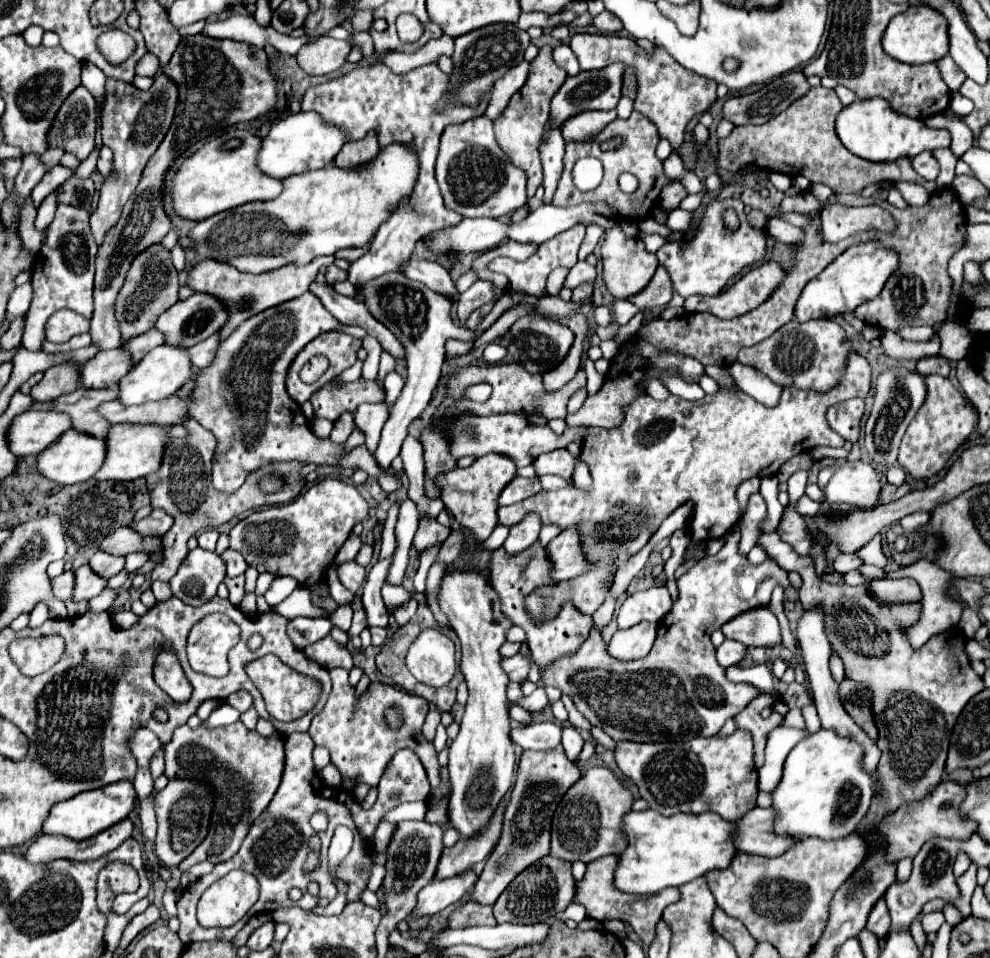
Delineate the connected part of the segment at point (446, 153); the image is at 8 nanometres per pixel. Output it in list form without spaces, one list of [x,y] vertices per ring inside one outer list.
[[[475,117],[461,125],[449,125],[441,135],[441,147],[435,165],[435,177],[449,209],[459,211],[463,217],[503,217],[527,203],[527,173],[511,163],[511,159],[501,151],[493,135],[493,123],[487,117]]]

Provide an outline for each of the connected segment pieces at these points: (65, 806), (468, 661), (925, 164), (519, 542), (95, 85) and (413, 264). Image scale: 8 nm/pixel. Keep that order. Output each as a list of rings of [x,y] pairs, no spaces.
[[[123,779],[123,781],[111,783],[107,787],[85,791],[85,793],[79,793],[71,799],[63,801],[63,803],[57,803],[51,809],[51,815],[47,817],[47,821],[43,823],[43,833],[65,835],[69,839],[81,841],[81,839],[93,837],[93,835],[113,827],[115,823],[127,819],[129,813],[135,809],[135,805],[137,805],[137,791],[129,779]]]
[[[459,569],[447,573],[441,579],[437,603],[447,615],[449,627],[461,641],[463,657],[459,669],[465,675],[469,689],[461,729],[449,747],[447,765],[453,787],[449,801],[449,823],[461,833],[461,839],[469,839],[487,825],[515,777],[515,747],[511,741],[511,719],[507,711],[509,677],[501,667],[503,655],[499,653],[513,623],[503,613],[501,597],[489,585],[489,579],[481,569]]]
[[[923,151],[923,153],[915,155],[915,157],[911,157],[911,163],[913,163],[913,169],[921,177],[925,177],[929,181],[935,181],[935,177],[939,173],[939,163],[937,163],[937,159],[929,151]]]
[[[527,513],[519,523],[515,523],[511,529],[509,529],[509,537],[505,541],[505,551],[509,555],[515,555],[515,553],[521,553],[523,549],[527,549],[531,543],[537,541],[539,537],[539,531],[541,531],[541,519],[537,513]]]
[[[83,63],[81,81],[83,81],[83,85],[95,95],[97,103],[101,105],[101,99],[103,99],[103,83],[105,83],[103,71],[101,71],[97,65],[93,65],[93,63]]]
[[[411,257],[401,263],[401,269],[403,269],[405,277],[421,281],[427,287],[431,287],[433,291],[439,291],[443,295],[451,295],[453,301],[459,299],[459,293],[455,291],[455,283],[453,283],[451,275],[447,273],[447,269],[439,261]]]

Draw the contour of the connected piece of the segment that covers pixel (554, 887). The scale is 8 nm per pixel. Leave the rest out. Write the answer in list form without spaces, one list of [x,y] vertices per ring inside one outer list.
[[[555,857],[541,859],[537,865],[531,865],[527,871],[519,873],[515,881],[499,895],[493,905],[493,917],[497,923],[521,923],[533,925],[545,919],[545,915],[557,915],[567,909],[567,905],[575,899],[577,883],[571,875],[571,863]]]

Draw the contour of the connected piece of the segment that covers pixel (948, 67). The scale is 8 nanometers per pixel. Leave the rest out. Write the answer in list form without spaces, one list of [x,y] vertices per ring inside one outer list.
[[[945,55],[943,59],[937,61],[937,65],[939,65],[939,71],[941,71],[943,81],[947,83],[947,87],[949,87],[953,93],[959,91],[959,87],[961,87],[963,81],[965,81],[965,75],[963,75],[963,71],[955,65],[955,61],[953,61],[949,55]]]

